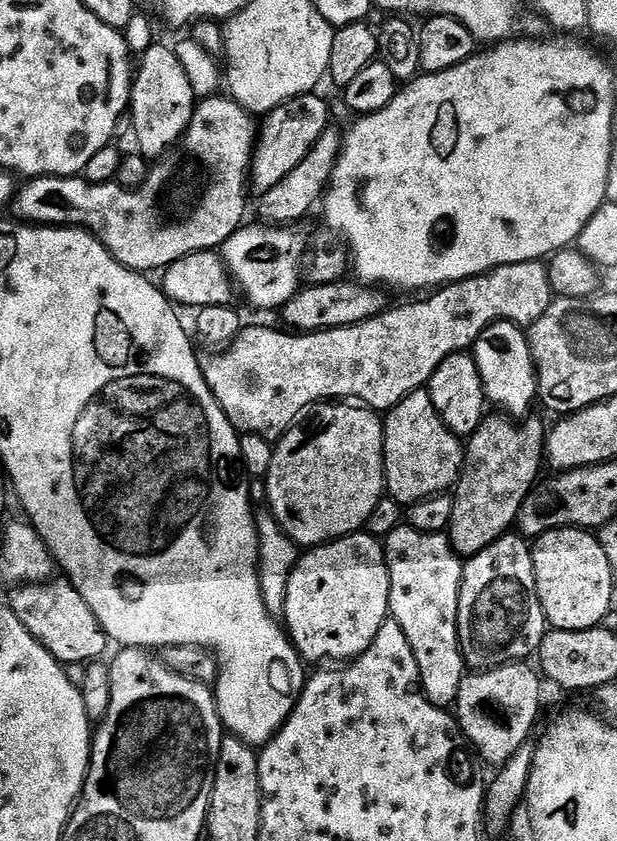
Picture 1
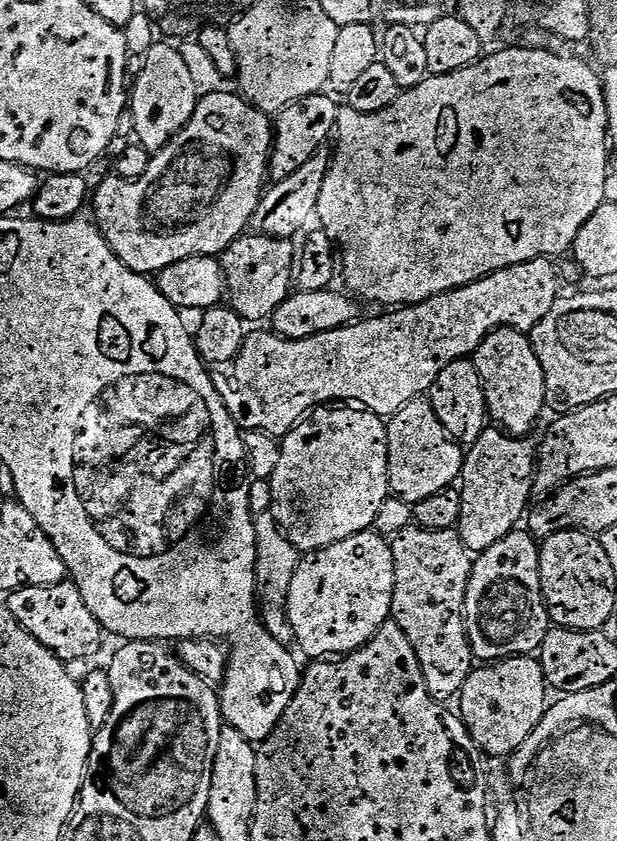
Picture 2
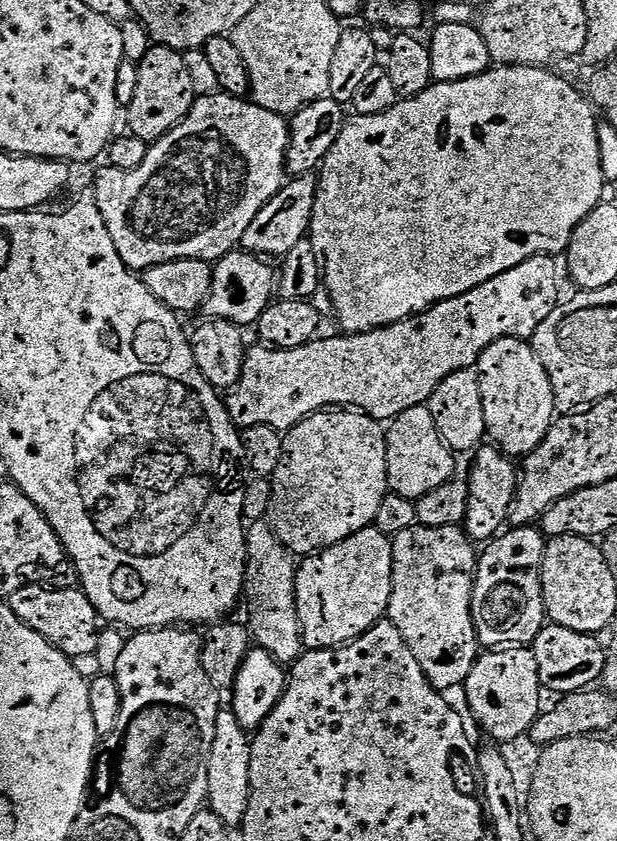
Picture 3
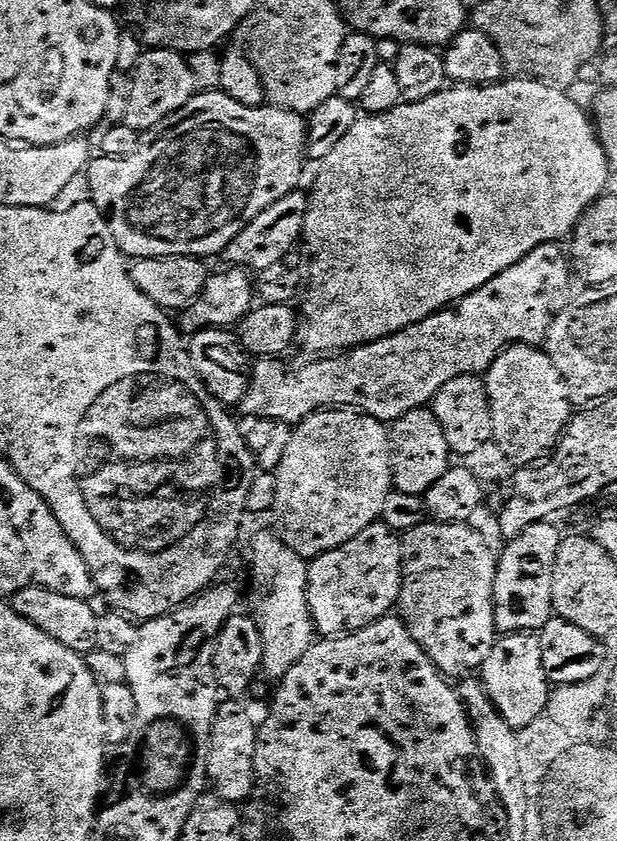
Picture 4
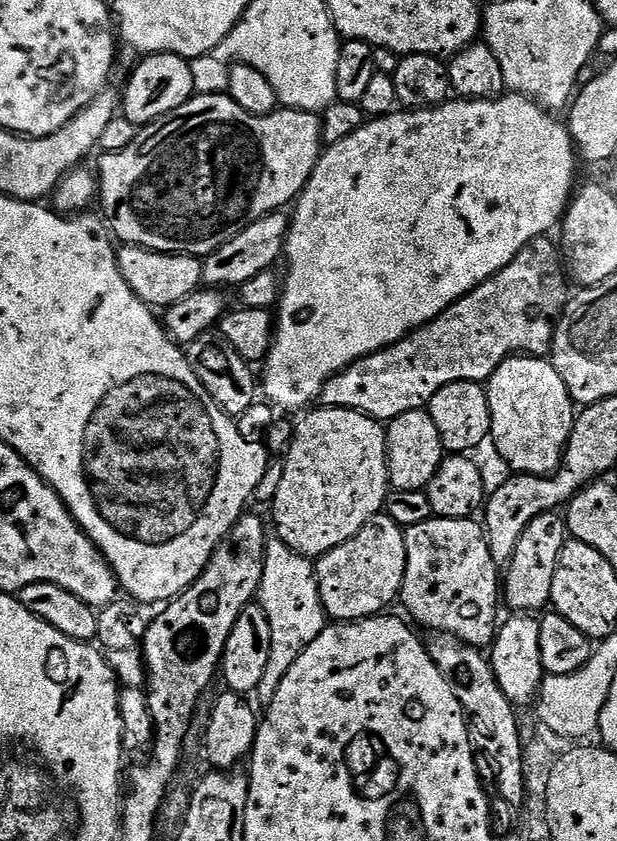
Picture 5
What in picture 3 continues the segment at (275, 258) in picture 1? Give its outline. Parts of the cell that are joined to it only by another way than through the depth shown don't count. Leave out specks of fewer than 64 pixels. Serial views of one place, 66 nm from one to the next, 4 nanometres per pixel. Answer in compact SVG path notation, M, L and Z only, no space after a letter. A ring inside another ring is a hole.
M243 250L230 253L215 261L212 268L212 285L202 312L209 320L226 320L242 330L251 329L262 318L274 300L274 272L267 268L259 256L251 256Z

